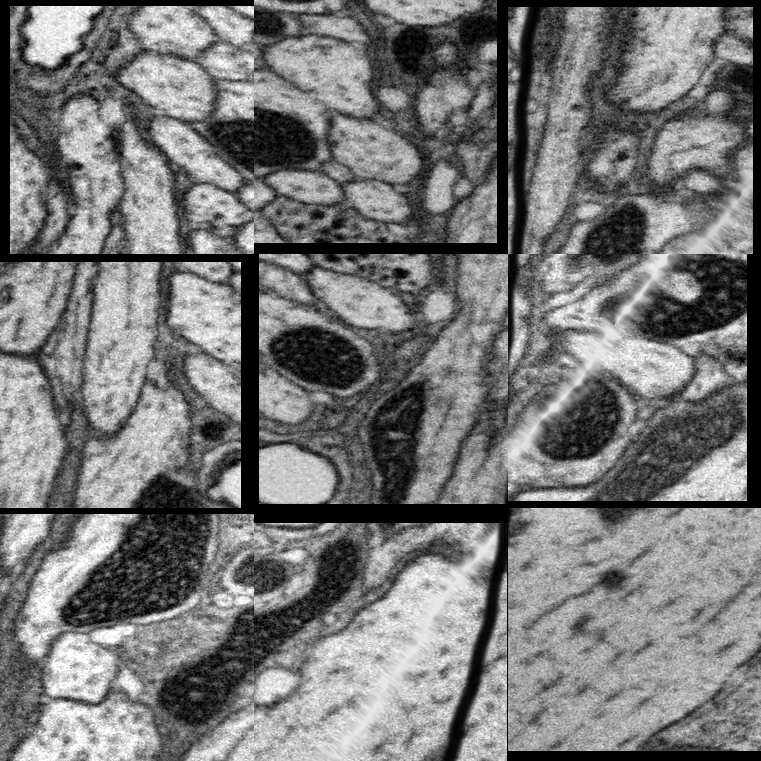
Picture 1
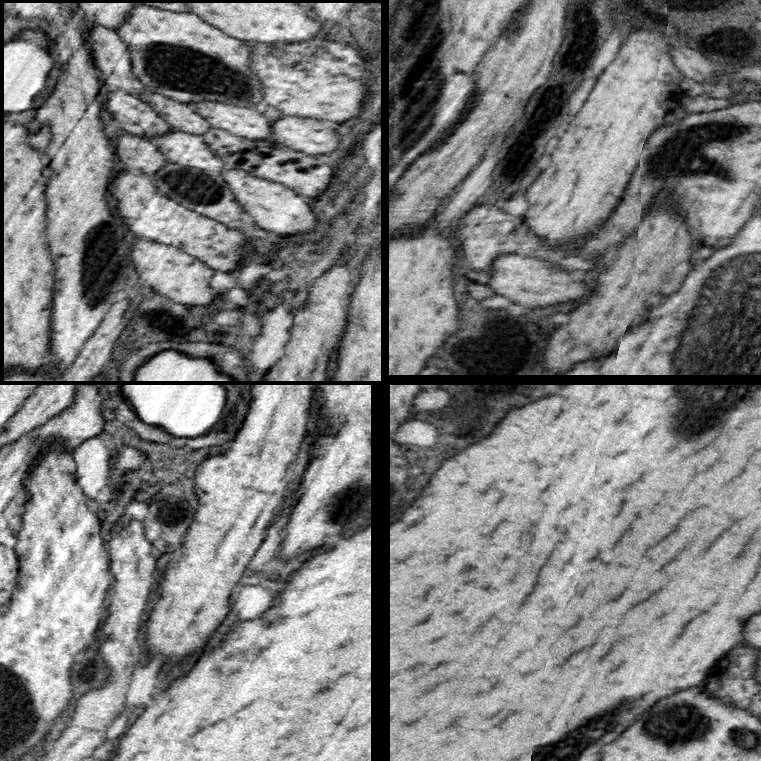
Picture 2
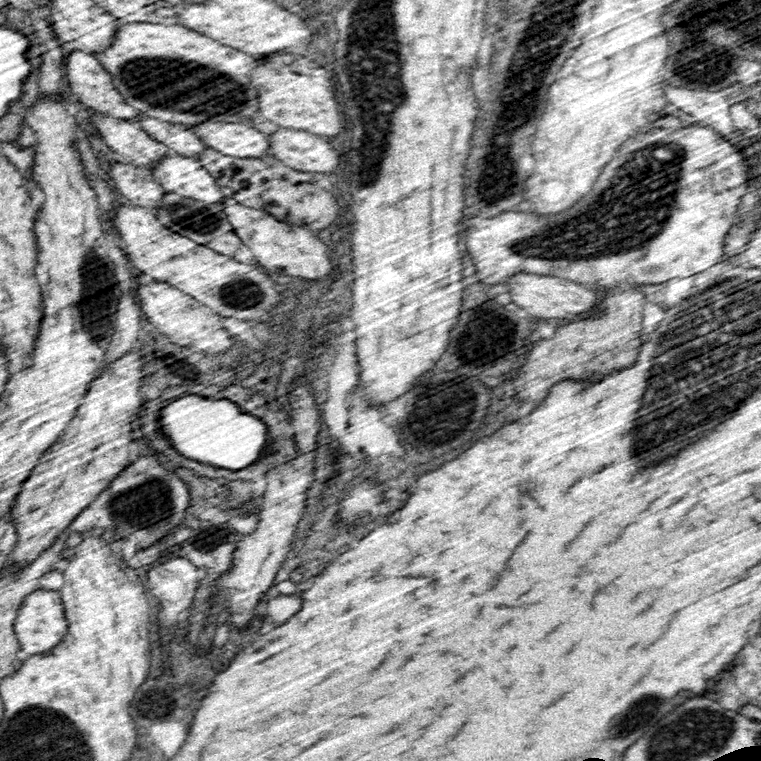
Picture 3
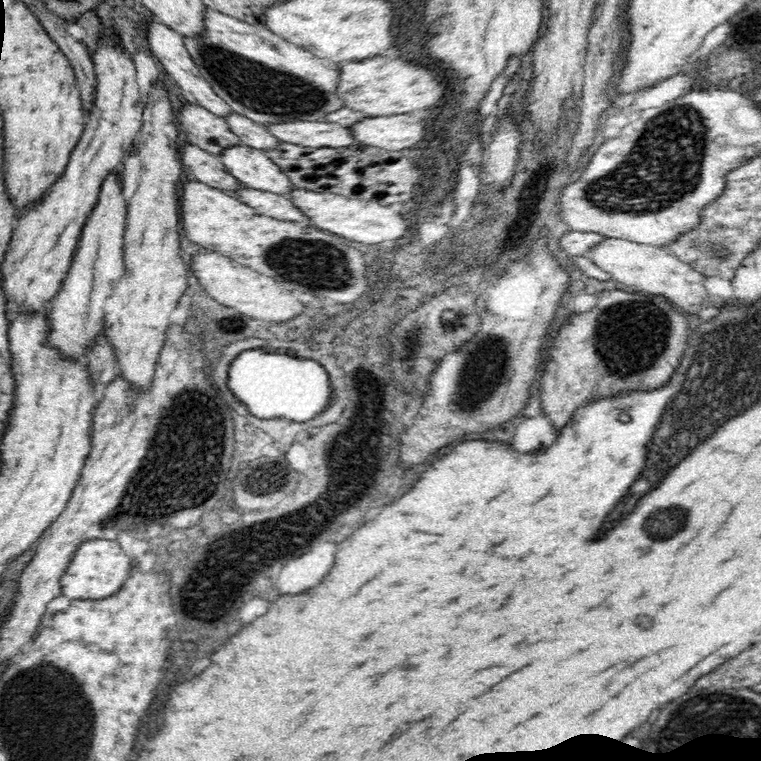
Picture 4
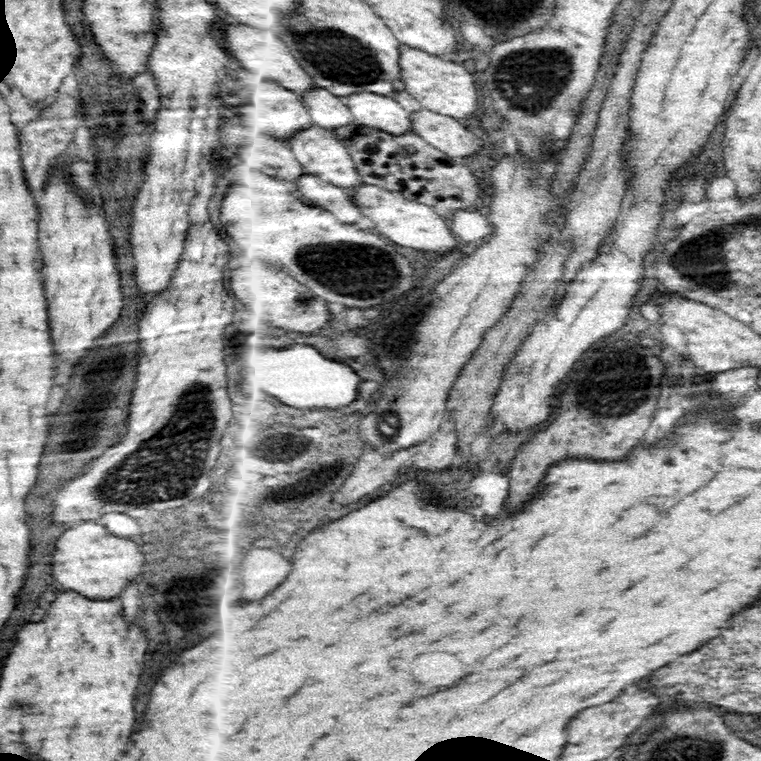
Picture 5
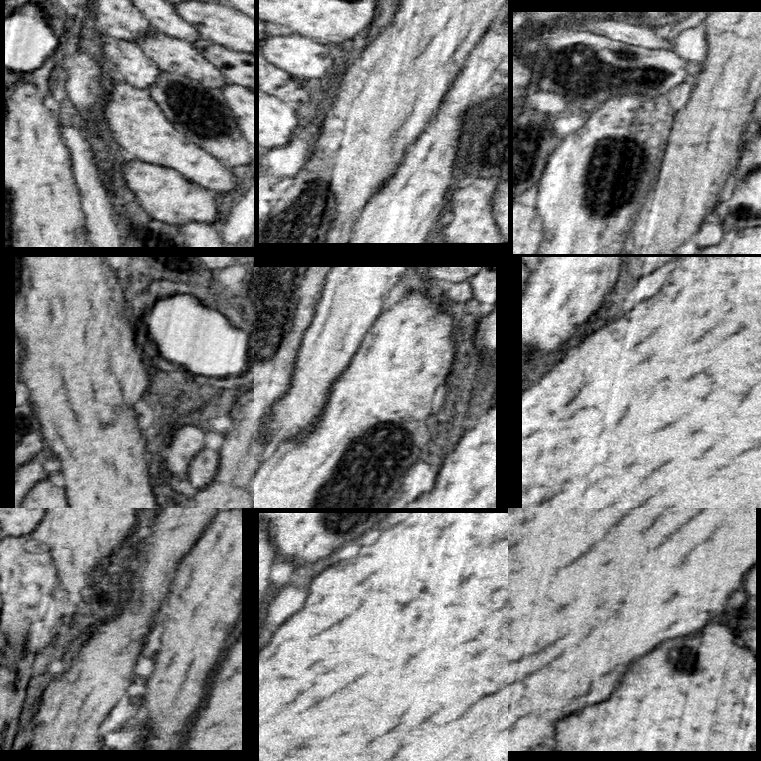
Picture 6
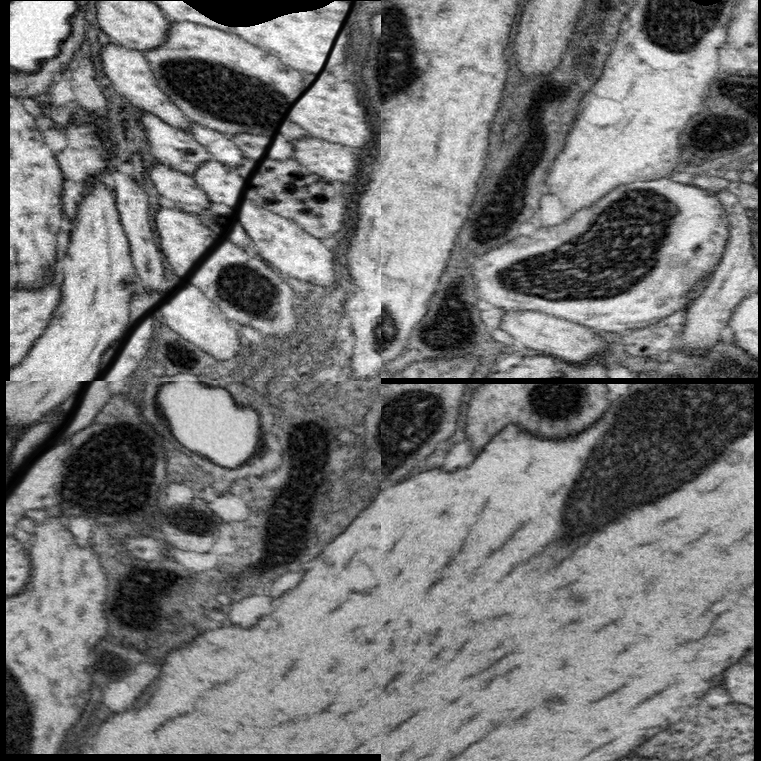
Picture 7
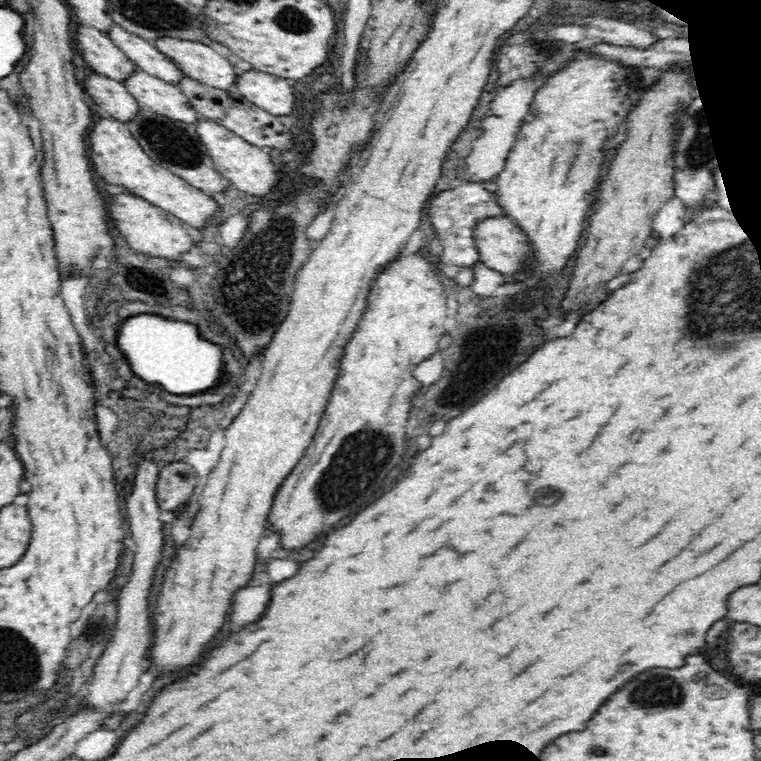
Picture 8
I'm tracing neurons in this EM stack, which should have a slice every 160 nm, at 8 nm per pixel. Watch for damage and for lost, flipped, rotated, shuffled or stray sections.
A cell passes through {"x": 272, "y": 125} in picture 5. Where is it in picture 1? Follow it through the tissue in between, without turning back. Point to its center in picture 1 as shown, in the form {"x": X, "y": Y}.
{"x": 218, "y": 211}

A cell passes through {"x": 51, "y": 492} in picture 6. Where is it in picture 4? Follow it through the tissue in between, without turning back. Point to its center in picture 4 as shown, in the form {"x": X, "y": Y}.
{"x": 98, "y": 571}

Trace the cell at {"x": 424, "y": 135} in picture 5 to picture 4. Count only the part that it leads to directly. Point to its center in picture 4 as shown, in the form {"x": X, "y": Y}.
{"x": 403, "y": 134}

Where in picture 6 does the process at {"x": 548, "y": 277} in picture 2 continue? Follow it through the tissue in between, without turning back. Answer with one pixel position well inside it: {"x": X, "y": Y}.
{"x": 519, "y": 231}

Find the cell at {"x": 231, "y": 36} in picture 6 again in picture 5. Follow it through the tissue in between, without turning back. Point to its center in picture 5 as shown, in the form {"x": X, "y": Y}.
{"x": 384, "y": 114}

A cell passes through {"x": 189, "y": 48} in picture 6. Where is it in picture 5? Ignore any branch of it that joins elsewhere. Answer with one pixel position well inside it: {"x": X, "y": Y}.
{"x": 323, "y": 156}

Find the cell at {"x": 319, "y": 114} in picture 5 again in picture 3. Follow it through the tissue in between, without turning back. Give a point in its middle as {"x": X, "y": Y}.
{"x": 182, "y": 142}

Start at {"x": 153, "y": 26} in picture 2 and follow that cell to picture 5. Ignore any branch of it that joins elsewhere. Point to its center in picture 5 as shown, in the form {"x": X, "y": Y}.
{"x": 345, "y": 47}

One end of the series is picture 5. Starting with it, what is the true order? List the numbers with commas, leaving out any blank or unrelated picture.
5, 1, 4, 7, 3, 2, 8, 6

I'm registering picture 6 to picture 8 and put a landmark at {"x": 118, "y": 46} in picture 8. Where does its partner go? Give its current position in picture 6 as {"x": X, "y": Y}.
{"x": 160, "y": 26}

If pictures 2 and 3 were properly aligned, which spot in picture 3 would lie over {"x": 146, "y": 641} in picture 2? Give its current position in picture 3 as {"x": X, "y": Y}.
{"x": 188, "y": 662}

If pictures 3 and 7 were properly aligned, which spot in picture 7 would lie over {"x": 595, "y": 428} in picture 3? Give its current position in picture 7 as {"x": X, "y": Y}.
{"x": 553, "y": 453}

